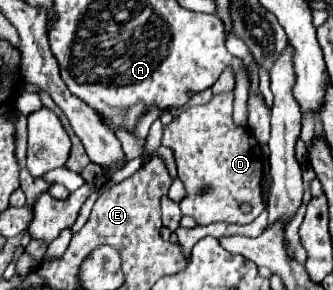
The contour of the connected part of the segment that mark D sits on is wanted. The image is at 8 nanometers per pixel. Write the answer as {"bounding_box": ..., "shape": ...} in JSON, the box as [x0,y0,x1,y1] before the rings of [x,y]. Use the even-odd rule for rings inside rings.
{"bounding_box":[163,93,263,225],"shape":[[[233,93],[213,95],[213,99],[207,105],[197,105],[185,109],[175,121],[163,127],[163,145],[171,147],[175,151],[175,163],[179,171],[179,179],[185,185],[185,197],[179,201],[183,215],[191,215],[197,225],[209,225],[209,223],[237,223],[245,225],[251,223],[255,217],[263,213],[263,201],[261,201],[261,177],[263,177],[263,153],[255,137],[251,137],[251,131],[243,131],[233,123]],[[247,203],[251,207],[249,213],[241,211],[241,205]]]}

